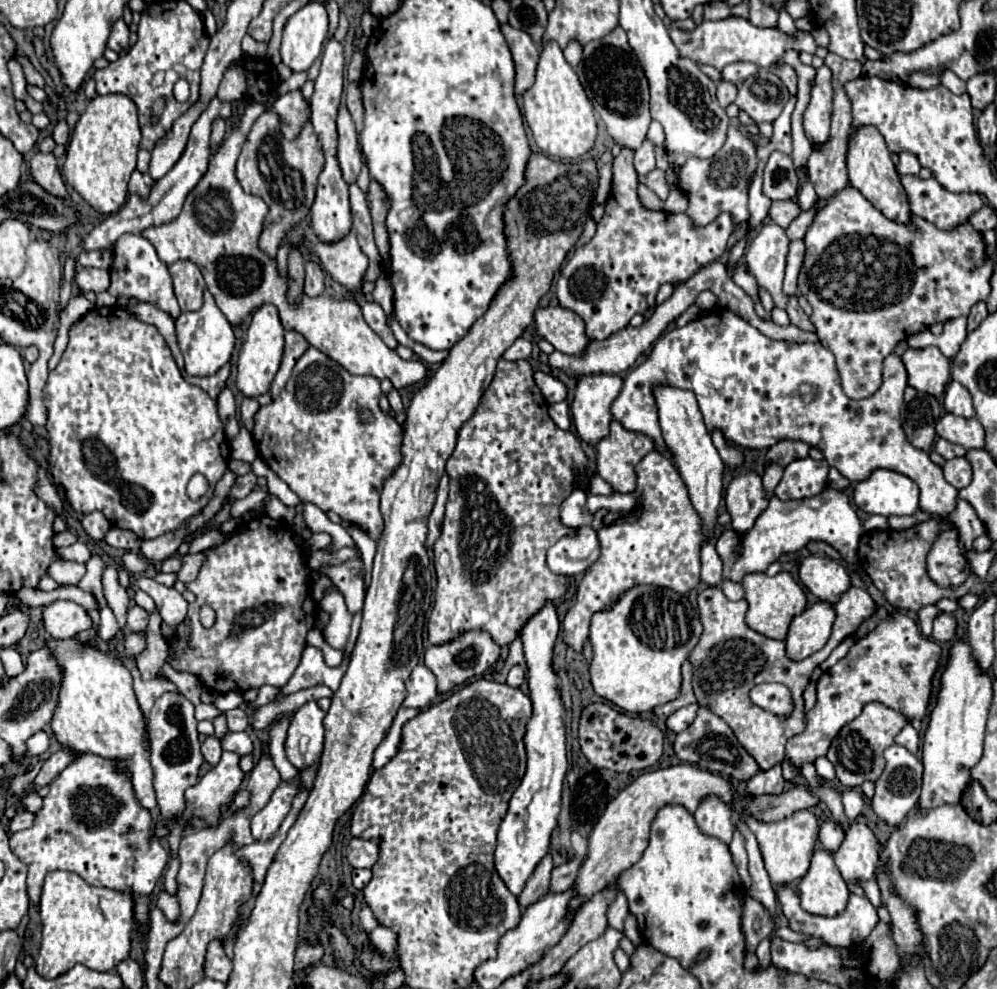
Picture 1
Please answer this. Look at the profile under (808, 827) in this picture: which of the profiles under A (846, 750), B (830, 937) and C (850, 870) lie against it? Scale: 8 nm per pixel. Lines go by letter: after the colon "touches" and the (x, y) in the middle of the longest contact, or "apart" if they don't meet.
A: apart
B: touches (781, 883)
C: apart

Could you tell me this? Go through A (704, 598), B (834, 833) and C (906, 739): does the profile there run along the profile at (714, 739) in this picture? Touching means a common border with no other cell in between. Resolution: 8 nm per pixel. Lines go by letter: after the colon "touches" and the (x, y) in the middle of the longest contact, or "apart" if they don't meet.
A: touches (733, 733)
B: apart
C: apart

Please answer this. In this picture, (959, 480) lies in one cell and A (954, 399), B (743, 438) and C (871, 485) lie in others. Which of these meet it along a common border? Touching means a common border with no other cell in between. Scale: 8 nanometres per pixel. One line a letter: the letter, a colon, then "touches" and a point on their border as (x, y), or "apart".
A: apart
B: touches (947, 480)
C: apart

